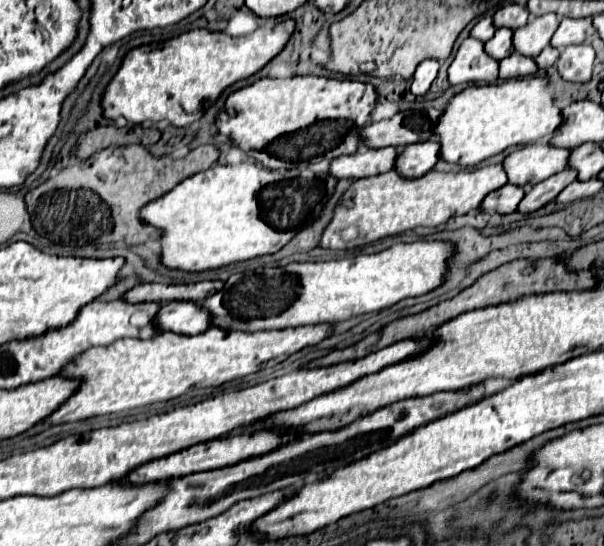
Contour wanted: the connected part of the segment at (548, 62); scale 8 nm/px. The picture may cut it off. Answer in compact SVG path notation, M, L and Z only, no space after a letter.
M547 46L547 48L535 58L535 62L537 62L539 68L549 68L549 66L553 66L553 64L557 62L557 58L559 58L559 50L553 48L553 46Z

